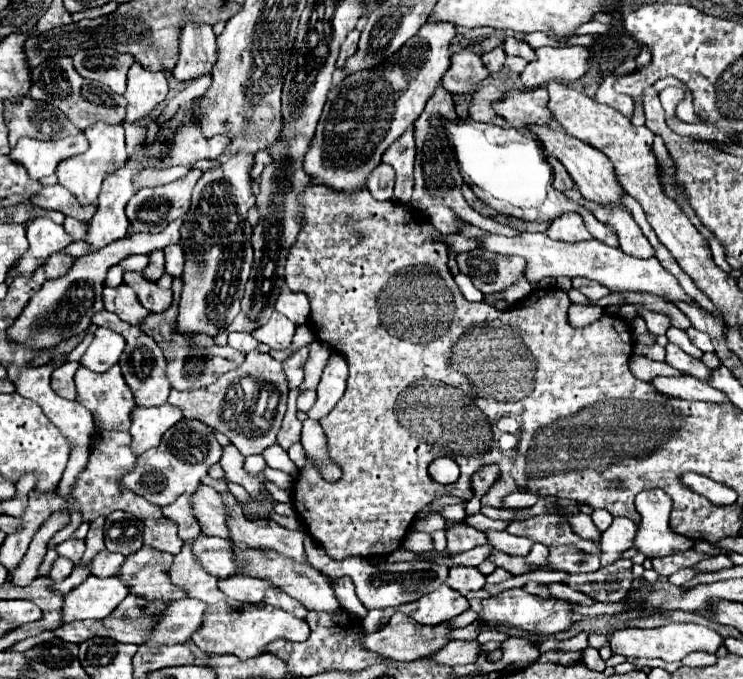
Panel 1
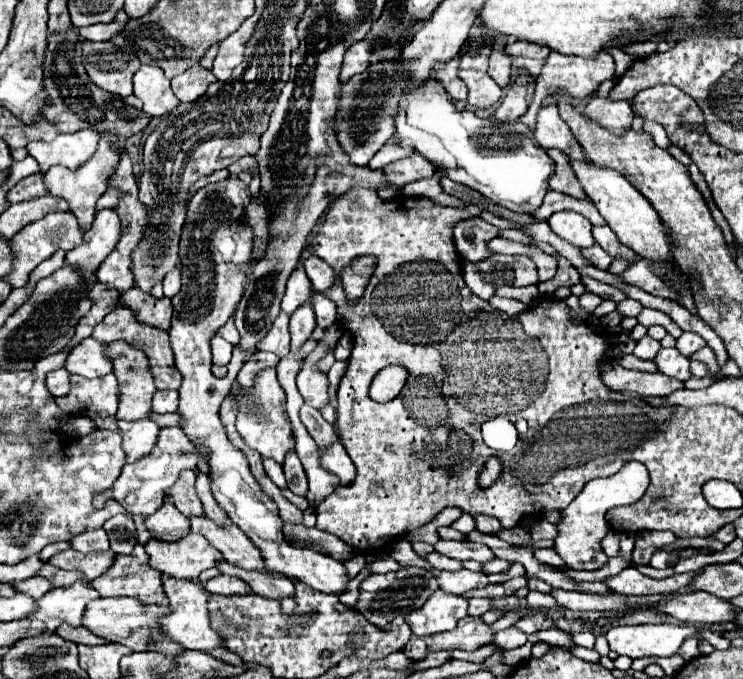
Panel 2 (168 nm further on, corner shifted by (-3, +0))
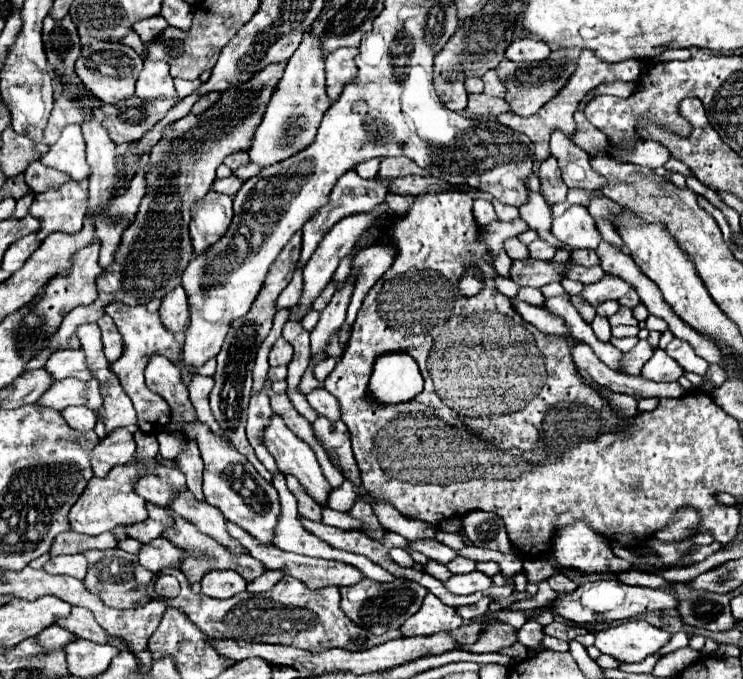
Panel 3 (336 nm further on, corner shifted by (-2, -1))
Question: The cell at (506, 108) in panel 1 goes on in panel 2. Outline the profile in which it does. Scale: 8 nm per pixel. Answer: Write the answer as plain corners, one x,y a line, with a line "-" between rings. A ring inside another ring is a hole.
555,105
541,107
541,111
537,115
537,129
533,131
533,137
543,149
559,149
565,155
569,155
569,159
575,159
575,161
587,159
583,155
581,145
571,135
571,129
561,119

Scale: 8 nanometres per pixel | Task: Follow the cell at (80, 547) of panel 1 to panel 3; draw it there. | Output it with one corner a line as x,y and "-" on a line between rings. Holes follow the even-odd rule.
74,554
74,556
52,556
46,564
44,570
50,574
66,574
66,576
74,576
78,580
84,580
86,570
88,570
88,560
82,554

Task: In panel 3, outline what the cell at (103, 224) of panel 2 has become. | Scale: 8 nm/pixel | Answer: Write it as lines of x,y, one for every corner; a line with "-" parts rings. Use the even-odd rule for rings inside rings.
94,240
92,244
88,244
86,248
78,250
72,256
72,260
70,260
72,264
66,274
58,274
46,284
40,302
34,306
36,312
42,312
42,316
46,316
46,332
58,330
58,326
62,322
62,318
58,318
58,316
66,316
72,308
82,306
82,304
92,304
96,300
96,296
98,296
96,294
96,278
102,272
102,268
98,266
98,252
100,252
100,242

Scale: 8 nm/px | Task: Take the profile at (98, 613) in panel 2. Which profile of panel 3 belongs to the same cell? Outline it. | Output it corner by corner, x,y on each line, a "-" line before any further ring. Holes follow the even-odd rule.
74,606
74,612
70,612
68,620
62,620
62,626
70,628
70,632
74,632
78,638
86,638
100,644
110,642
110,634
94,620
94,614
88,608

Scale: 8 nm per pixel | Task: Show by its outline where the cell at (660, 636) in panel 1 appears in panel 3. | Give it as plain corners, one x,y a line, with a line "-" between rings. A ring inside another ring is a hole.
622,622
596,632
594,646
620,662
642,662
648,654
660,650
672,638
670,632
648,622

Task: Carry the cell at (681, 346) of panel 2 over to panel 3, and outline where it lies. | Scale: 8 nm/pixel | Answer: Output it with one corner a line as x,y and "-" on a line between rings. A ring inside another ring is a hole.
674,338
674,340
666,346
666,352
668,352
684,370
688,370
688,372
696,372
696,374
704,376
706,370
708,370
708,362
706,362
704,358
700,358
700,356
694,352
694,348
692,348
688,342
684,342
684,340

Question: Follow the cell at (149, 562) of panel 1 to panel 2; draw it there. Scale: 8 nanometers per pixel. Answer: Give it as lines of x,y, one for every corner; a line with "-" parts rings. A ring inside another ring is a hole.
135,545
131,555
117,555
113,567
109,567
99,579
93,579
91,585
99,591
101,597
133,597
143,605
163,605
167,607
167,595
163,593
161,573
149,565
149,557
143,545

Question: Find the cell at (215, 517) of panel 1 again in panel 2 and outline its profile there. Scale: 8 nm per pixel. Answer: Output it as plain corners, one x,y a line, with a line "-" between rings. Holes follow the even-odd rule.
183,471
183,475
179,477
179,483
175,483
175,487
171,487
171,491
167,491
167,501
171,501
183,515
201,517
203,505
195,493
193,483
195,483
195,473

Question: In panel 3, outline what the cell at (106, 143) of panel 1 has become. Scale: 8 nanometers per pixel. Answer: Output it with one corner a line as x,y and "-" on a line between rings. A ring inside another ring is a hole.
86,180
66,182
58,188
50,186
36,194
34,204
30,206
30,214
42,220
38,236
44,240
52,232
78,234
86,216
86,198

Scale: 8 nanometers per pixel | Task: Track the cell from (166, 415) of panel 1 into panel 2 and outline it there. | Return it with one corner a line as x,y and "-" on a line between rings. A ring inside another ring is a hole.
139,419
139,421
119,421
119,431
123,437
123,451
127,455
127,461
133,463
141,457
145,457
153,445
157,443
157,435
159,435
159,427
153,419

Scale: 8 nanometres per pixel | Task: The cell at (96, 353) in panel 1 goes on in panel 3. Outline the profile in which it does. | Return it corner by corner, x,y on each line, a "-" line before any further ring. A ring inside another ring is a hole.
82,348
54,352
44,368
54,376
54,380
62,380
68,376
74,376
80,380
92,380
92,372
86,366
86,354

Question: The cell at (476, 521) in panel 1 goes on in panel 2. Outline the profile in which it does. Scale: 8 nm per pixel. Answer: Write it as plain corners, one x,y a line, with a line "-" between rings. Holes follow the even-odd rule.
515,527
515,529
505,529
499,533
499,537
511,545
523,545
525,541
529,541
529,531
523,527

